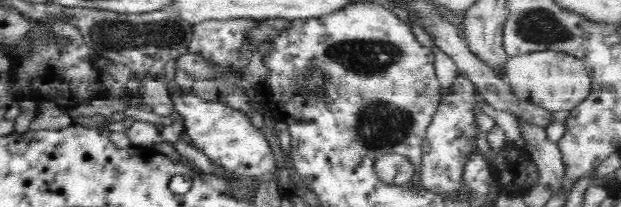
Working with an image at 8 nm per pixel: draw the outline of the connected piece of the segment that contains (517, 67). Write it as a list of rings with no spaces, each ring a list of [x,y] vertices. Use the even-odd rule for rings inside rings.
[[[553,49],[508,57],[506,69],[505,79],[515,97],[553,112],[577,107],[591,92],[590,73],[583,61]]]

